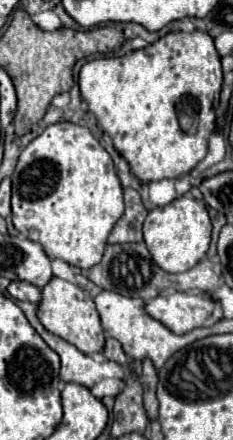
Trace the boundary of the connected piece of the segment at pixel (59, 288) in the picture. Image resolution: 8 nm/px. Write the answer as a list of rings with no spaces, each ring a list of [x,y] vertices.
[[[52,277],[52,281],[48,281],[48,285],[44,285],[44,289],[40,291],[42,291],[42,299],[38,303],[36,315],[50,333],[72,343],[76,349],[80,349],[86,355],[100,353],[104,349],[104,331],[100,325],[100,317],[94,301],[84,289],[60,277]]]

